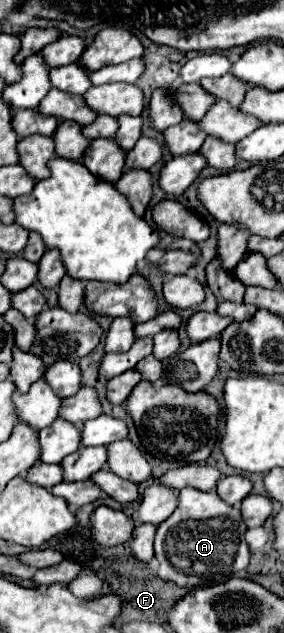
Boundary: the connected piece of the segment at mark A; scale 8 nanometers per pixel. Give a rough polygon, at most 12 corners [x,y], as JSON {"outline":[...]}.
{"outline":[[180,489],[158,577],[190,589],[248,567],[238,507]]}

